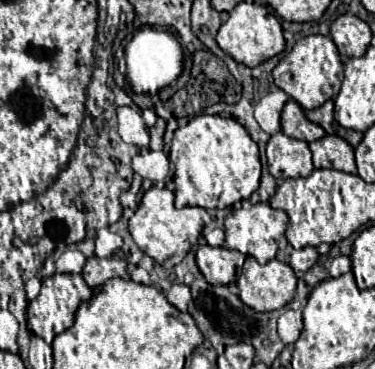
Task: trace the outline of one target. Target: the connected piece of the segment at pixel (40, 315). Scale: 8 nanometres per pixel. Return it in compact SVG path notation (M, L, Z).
M53 274L53 276L45 278L39 296L33 302L28 303L28 330L37 336L41 336L47 344L51 344L57 334L61 334L73 326L73 318L75 318L79 304L89 300L91 296L93 296L93 290L85 284L81 274Z

